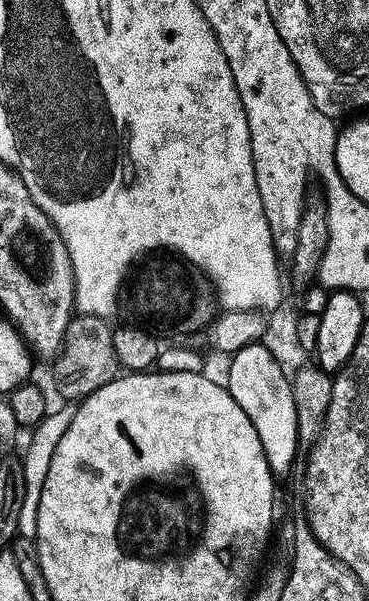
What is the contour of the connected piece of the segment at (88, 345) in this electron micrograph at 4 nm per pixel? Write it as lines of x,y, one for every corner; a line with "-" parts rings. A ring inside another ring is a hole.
82,314
73,318
67,329
65,343
61,346
61,354
52,364
57,391
65,398
65,401
90,399
99,389
111,385
122,374
123,368
115,353
113,333
114,328
108,319

